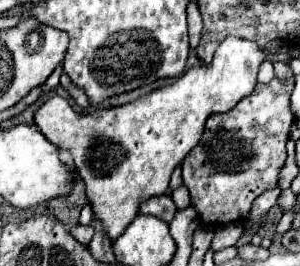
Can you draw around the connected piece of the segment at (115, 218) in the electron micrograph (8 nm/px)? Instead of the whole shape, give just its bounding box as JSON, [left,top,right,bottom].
[35,36,269,238]

